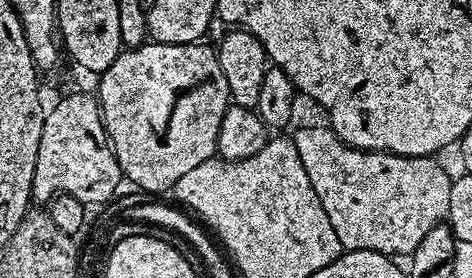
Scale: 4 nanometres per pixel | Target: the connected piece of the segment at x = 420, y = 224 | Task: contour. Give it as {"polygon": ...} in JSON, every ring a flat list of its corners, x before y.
{"polygon":[[329,126,296,128,292,132,296,154,300,154,308,182,312,182,312,190,316,190,316,198,320,198,320,206,324,206,324,214,328,214,328,222,332,222,332,230,336,230,336,238,340,238,345,251,372,250,391,258,406,258,416,250,416,246,420,246,424,234,428,234,432,226,446,220,446,203,452,176,446,173,445,166,438,158,366,152,363,148,345,144]]}

